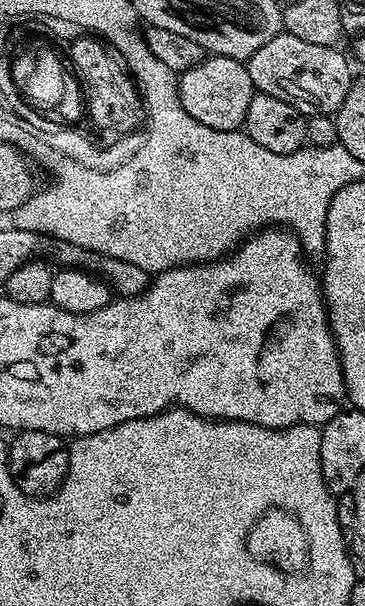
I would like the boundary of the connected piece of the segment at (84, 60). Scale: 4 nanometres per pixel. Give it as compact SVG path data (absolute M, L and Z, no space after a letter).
M96 38L71 40L68 47L72 72L82 86L84 109L88 114L89 124L104 127L106 123L110 131L111 129L126 129L128 132L137 130L144 121L142 97L138 94L138 87L125 64Z

